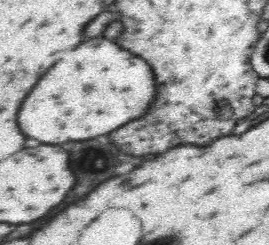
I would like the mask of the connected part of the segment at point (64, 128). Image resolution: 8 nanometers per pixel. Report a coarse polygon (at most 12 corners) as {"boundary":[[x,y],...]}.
{"boundary":[[109,39],[67,49],[19,111],[43,143],[147,115],[157,79]]}

